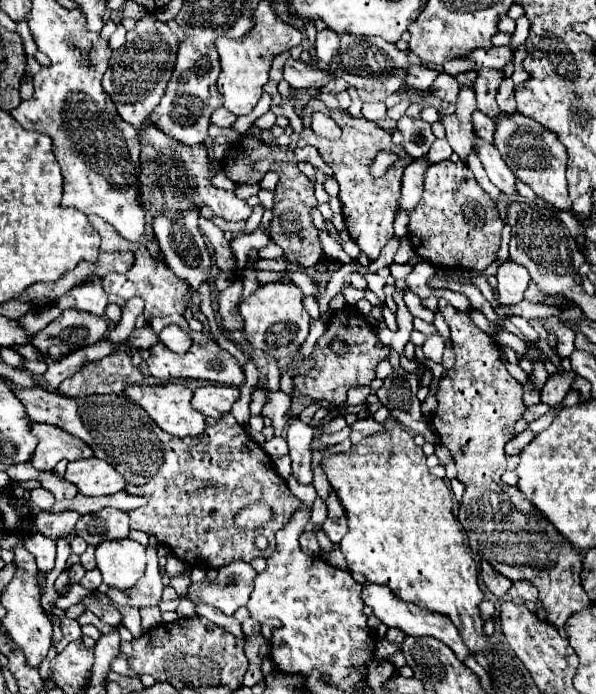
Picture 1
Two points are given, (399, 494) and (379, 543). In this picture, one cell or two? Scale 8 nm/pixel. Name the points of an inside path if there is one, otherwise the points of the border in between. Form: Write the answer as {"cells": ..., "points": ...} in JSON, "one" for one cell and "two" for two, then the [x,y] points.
{"cells":"one","points":[[386,525]]}

